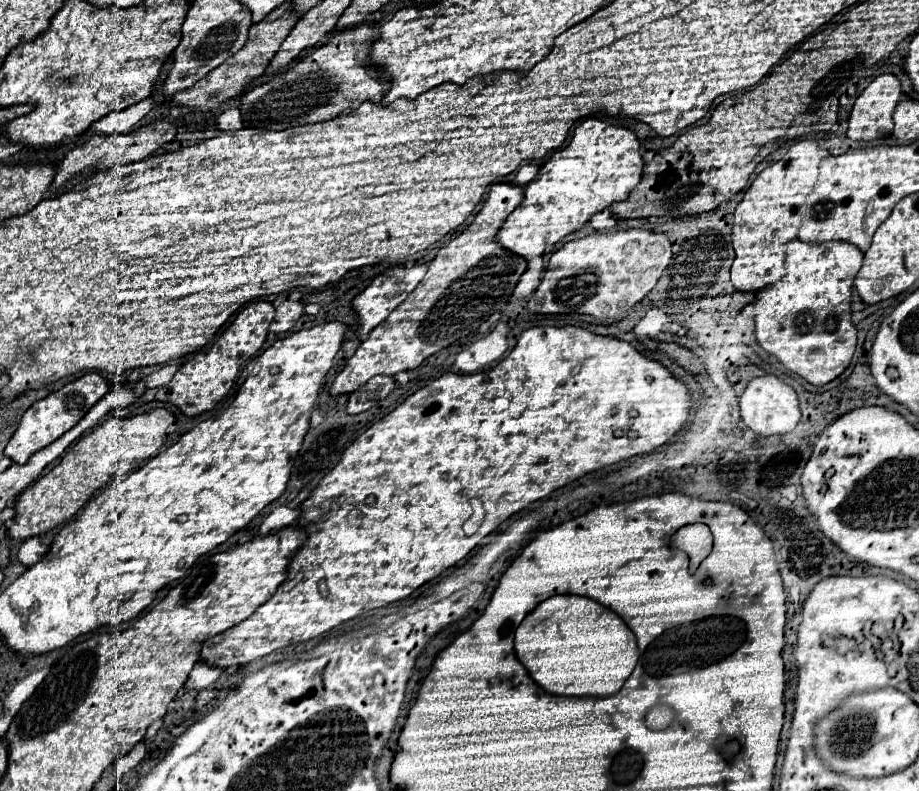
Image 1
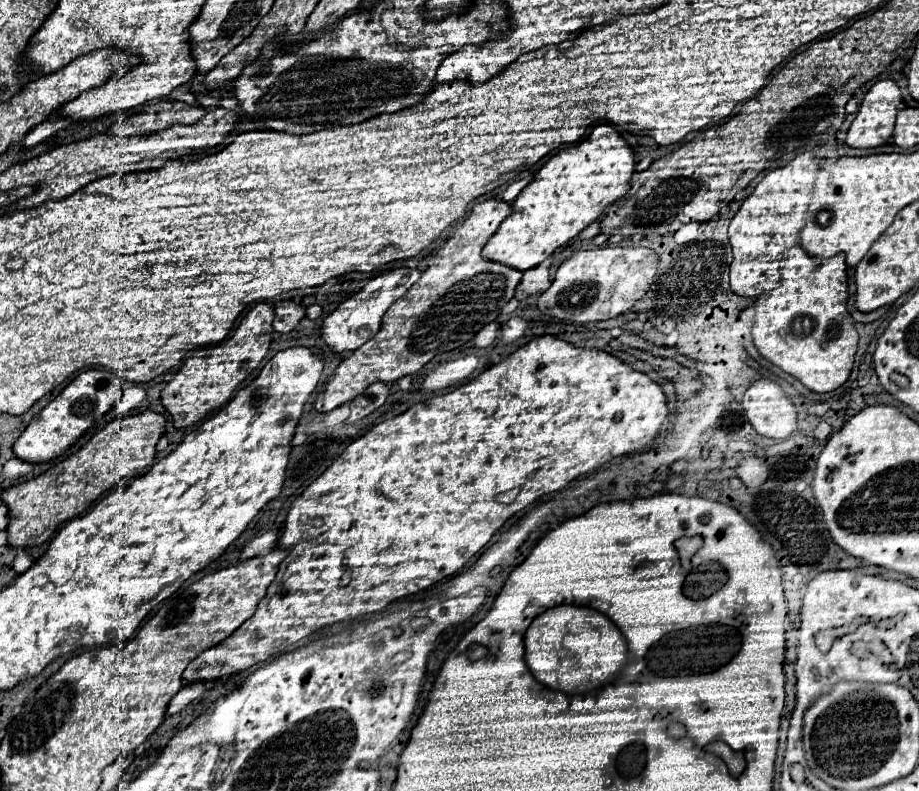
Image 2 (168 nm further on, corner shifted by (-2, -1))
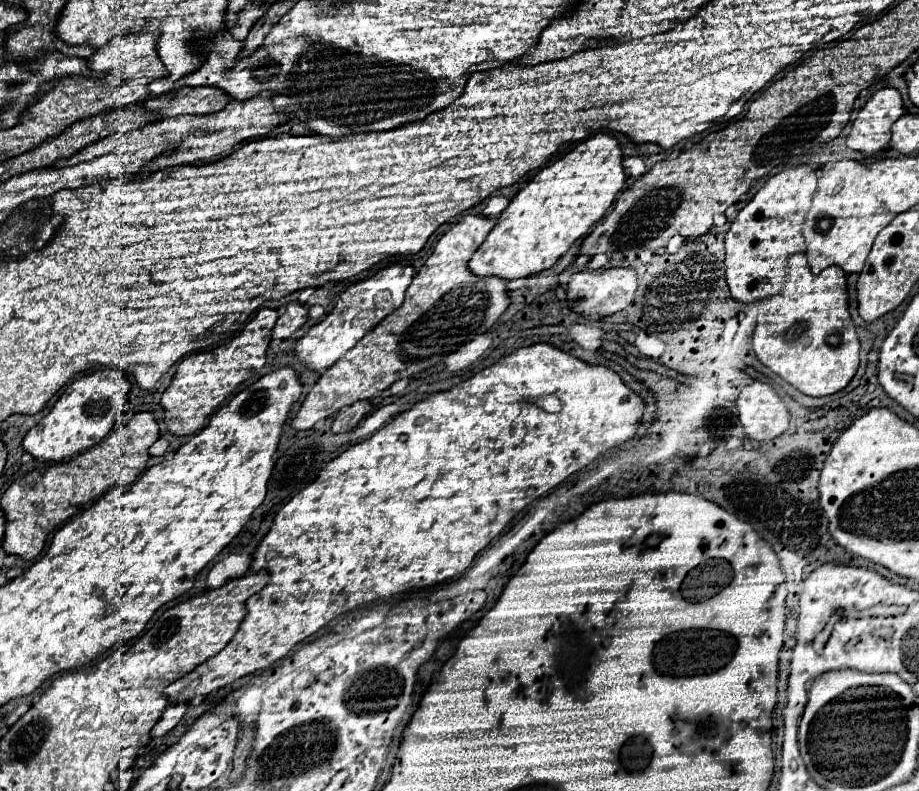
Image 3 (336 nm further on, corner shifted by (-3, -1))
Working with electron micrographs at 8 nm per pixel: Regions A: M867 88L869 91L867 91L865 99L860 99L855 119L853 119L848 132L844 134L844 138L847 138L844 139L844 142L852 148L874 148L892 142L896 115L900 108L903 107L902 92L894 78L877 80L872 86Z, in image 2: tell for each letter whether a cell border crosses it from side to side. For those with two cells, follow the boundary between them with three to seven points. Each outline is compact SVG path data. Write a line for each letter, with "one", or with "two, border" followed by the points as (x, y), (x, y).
A: one

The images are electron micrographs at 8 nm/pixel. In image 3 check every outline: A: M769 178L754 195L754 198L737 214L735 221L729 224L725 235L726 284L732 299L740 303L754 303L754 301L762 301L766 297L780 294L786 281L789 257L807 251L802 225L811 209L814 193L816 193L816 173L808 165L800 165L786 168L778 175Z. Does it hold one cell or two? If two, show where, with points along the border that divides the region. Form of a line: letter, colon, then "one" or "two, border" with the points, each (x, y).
A: one

